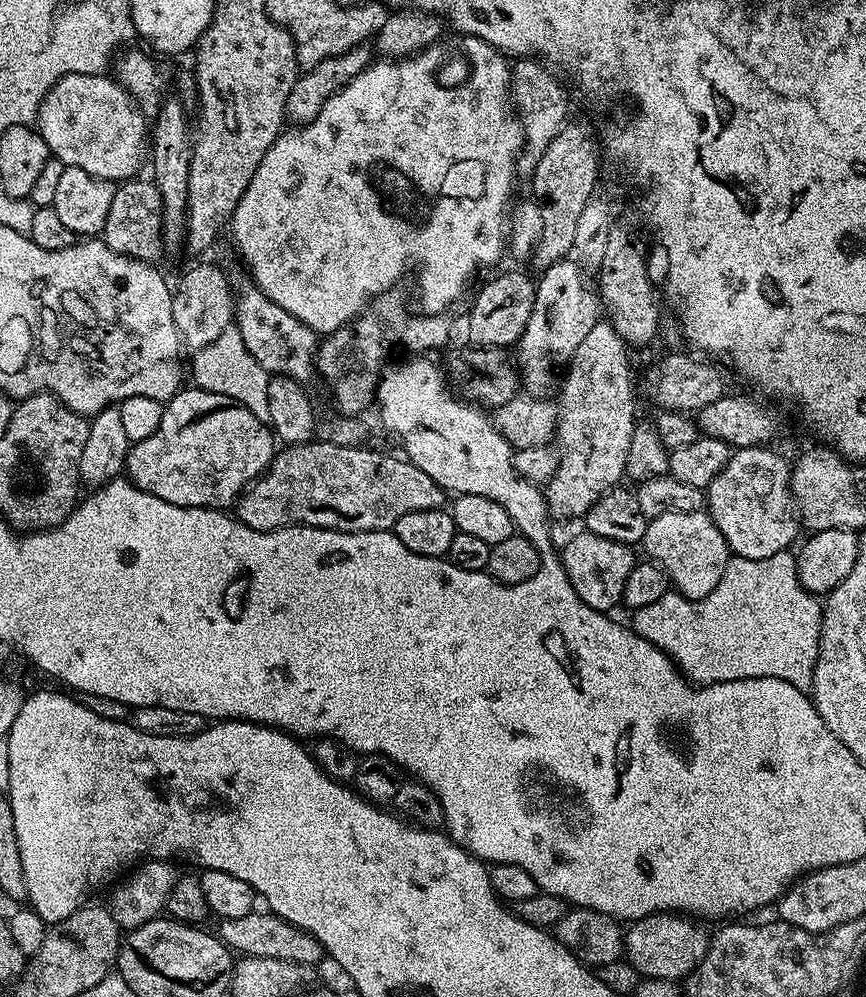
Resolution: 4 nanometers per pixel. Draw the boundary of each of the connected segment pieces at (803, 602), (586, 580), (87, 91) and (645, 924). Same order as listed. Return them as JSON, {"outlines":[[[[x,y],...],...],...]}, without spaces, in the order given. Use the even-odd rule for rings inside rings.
{"outlines":[[[[791,551],[774,554],[774,558],[729,559],[722,574],[722,582],[701,600],[687,600],[670,590],[658,602],[642,606],[631,613],[632,631],[646,638],[657,648],[664,649],[676,662],[676,667],[697,685],[721,684],[746,678],[782,678],[794,686],[811,689],[820,653],[822,604],[802,586],[796,569],[796,558]]],[[[580,530],[577,536],[572,536],[564,544],[562,551],[562,567],[570,578],[570,586],[594,610],[608,614],[615,604],[619,605],[624,598],[626,578],[638,562],[633,549],[622,542],[614,542],[610,538],[602,538],[587,530]]],[[[68,74],[62,77],[46,94],[35,123],[55,159],[62,161],[65,168],[86,170],[86,174],[94,174],[94,178],[123,182],[139,177],[140,167],[143,164],[145,167],[150,152],[149,121],[132,95],[108,74]]],[[[674,911],[655,912],[649,916],[644,916],[642,919],[627,925],[624,934],[624,956],[628,963],[634,966],[634,970],[640,972],[641,977],[649,980],[683,981],[700,965],[708,949],[710,932],[709,929],[704,929],[700,924],[703,923],[699,919]]]]}

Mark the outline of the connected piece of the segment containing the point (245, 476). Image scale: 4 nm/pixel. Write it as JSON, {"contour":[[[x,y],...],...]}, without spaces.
{"contour":[[[188,386],[164,404],[158,430],[154,430],[150,438],[129,447],[126,476],[134,486],[154,494],[154,498],[162,498],[162,502],[183,508],[228,510],[252,481],[264,475],[277,451],[278,441],[272,435],[271,427],[261,417],[246,410],[246,406],[234,402],[234,398],[226,398],[226,394]]]}

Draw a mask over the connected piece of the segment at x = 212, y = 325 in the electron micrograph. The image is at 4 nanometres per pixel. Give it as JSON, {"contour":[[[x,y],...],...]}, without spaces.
{"contour":[[[200,264],[190,269],[179,286],[176,286],[171,310],[175,328],[180,331],[181,345],[191,353],[199,351],[214,342],[233,323],[234,300],[230,280],[214,264]]]}

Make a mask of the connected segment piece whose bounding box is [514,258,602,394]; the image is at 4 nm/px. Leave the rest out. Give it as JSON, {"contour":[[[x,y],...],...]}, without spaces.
{"contour":[[[567,258],[543,271],[541,280],[535,281],[534,310],[530,310],[530,322],[526,322],[526,330],[514,348],[514,363],[529,393],[540,394],[543,388],[555,385],[558,374],[563,373],[574,358],[574,350],[578,350],[586,334],[601,323],[600,297],[584,276],[587,276],[585,269],[575,259]]]}

